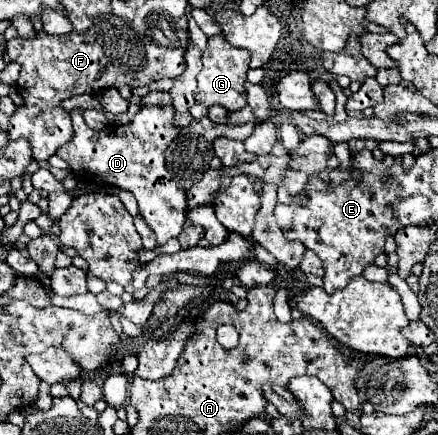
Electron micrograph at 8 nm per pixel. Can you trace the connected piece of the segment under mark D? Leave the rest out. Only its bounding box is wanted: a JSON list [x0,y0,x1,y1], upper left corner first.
[56,105,188,245]

